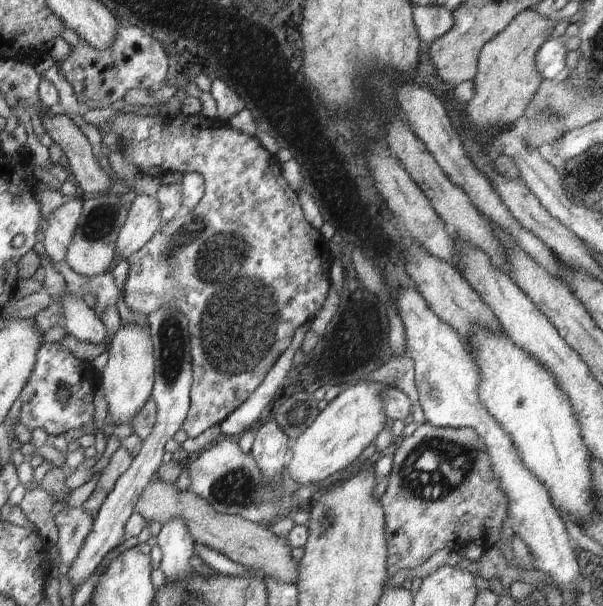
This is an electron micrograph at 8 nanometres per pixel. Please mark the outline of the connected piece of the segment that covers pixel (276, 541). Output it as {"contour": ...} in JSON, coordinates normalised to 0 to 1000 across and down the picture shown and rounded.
{"contour":[[[264,787],[252,792],[235,809],[235,817],[222,835],[222,845],[249,863],[275,865],[282,858],[305,858],[325,898],[338,898],[408,937],[431,937],[441,950],[451,950],[464,964],[494,962],[496,929],[481,916],[483,904],[473,888],[453,883],[446,868],[426,866],[393,850],[363,848],[320,810],[297,810],[290,797],[275,797]]]}

